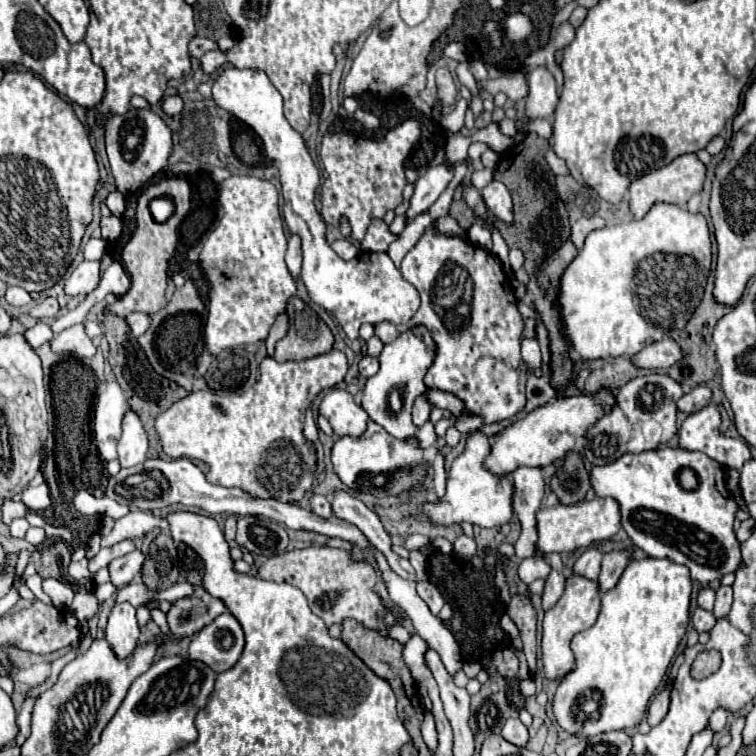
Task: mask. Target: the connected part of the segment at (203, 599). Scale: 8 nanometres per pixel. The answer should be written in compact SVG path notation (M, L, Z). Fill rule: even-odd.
M196 587L190 597L180 599L172 605L168 613L168 623L174 637L190 637L224 611L226 607L220 599L214 599L204 587Z

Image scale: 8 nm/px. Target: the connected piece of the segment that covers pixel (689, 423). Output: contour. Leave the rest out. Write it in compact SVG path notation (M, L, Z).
M716 403L686 417L680 429L680 447L688 451L702 451L724 467L740 469L752 455L743 439L720 435L720 409Z

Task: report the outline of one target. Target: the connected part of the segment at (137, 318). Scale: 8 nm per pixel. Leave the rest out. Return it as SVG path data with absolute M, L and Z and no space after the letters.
M130 313L130 315L126 315L126 323L130 325L130 331L136 337L140 337L150 325L150 315L146 315L146 313Z

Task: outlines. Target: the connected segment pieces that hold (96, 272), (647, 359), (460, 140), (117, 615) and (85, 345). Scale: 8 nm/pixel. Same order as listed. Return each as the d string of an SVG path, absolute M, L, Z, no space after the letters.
M82 261L72 275L68 277L64 285L66 295L88 295L92 293L100 283L100 263L98 261Z
M662 339L658 343L648 345L646 349L642 349L638 355L634 355L634 363L638 367L646 367L646 369L668 369L676 363L680 363L684 359L684 351L682 347L674 341L674 339Z
M454 133L454 137L452 137L452 139L448 141L448 145L446 145L446 155L448 155L450 163L464 161L464 157L466 157L466 149L468 149L468 143L470 143L470 141L472 141L472 137L466 139L466 137Z
M116 603L108 617L106 641L112 647L118 659L126 659L134 653L138 643L140 629L136 623L136 609L130 603Z
M82 323L54 335L54 339L50 341L50 347L54 353L74 353L80 357L94 357L96 353L96 347L86 337Z

